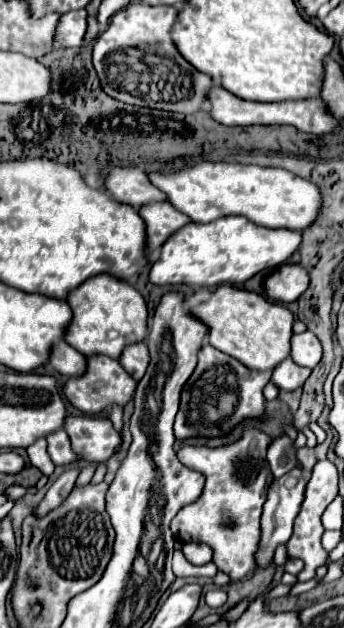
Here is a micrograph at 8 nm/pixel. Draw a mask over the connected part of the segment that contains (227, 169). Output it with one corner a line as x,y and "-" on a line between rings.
197,161
175,173
147,173
147,177
167,195
169,203
177,211
185,213
195,223
211,223
225,215
243,215
263,227
303,231
317,219
321,209
319,189
307,179
295,177
285,169
223,161

